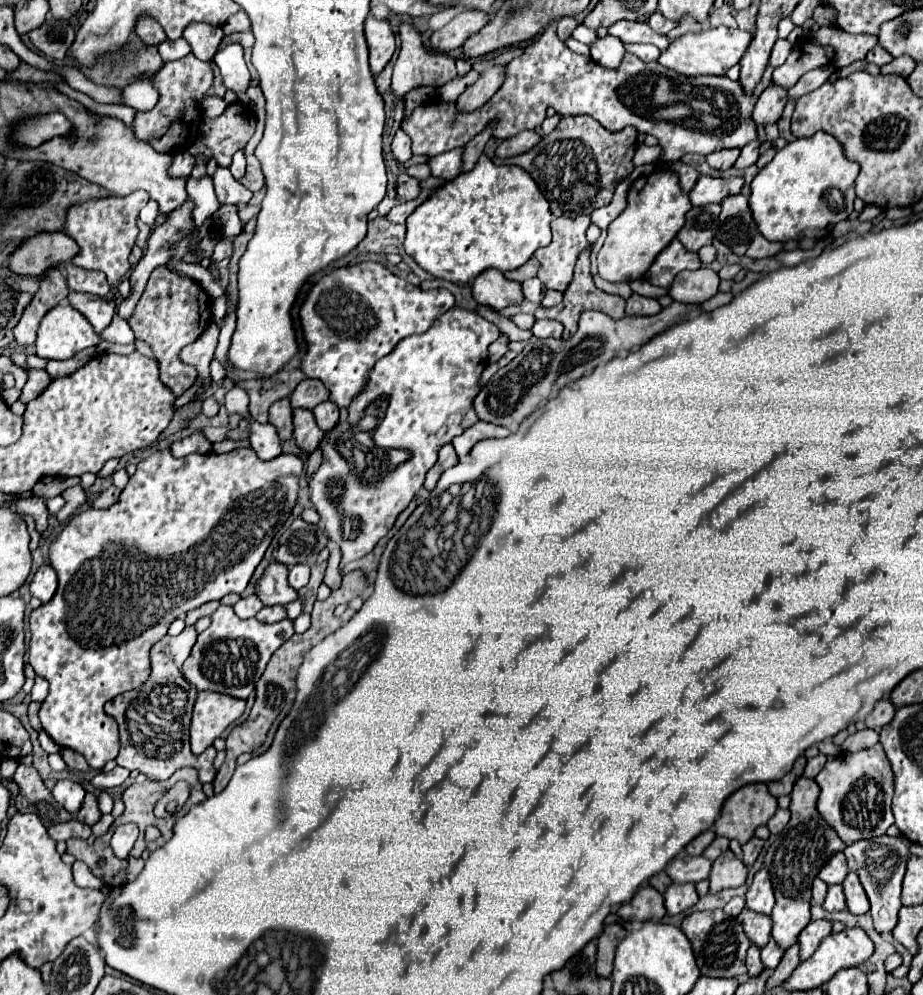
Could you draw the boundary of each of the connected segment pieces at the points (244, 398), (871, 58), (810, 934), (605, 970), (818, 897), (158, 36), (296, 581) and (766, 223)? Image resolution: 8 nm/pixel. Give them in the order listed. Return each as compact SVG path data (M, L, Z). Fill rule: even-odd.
M234 386L232 390L226 392L224 406L226 406L228 414L246 416L246 414L248 414L248 394L246 394L240 386Z
M874 46L874 48L866 54L866 60L868 60L868 62L874 62L874 64L878 64L878 66L884 66L884 64L892 62L892 56L890 56L882 46Z
M816 920L816 922L810 922L802 932L800 932L800 938L798 938L798 944L800 944L800 960L808 960L816 948L820 946L820 942L832 932L832 922L828 920Z
M608 924L604 926L602 936L598 938L598 960L596 960L596 972L598 976L608 978L612 974L612 962L616 954L618 942L626 938L626 930L620 924Z
M820 878L814 880L814 884L812 884L812 904L822 904L824 902L826 888L828 888L826 882L822 882Z
M140 18L134 32L136 32L136 34L140 36L140 40L142 40L144 44L148 44L148 46L158 46L158 44L162 44L164 40L168 40L168 38L166 38L166 32L162 30L162 26L160 26L156 20L152 20L152 18Z
M296 564L292 570L290 570L290 576L288 576L288 582L294 590L300 590L308 584L308 578L310 578L310 566L308 564Z
M818 132L810 138L796 138L794 142L786 144L782 150L776 152L770 164L766 164L756 178L752 180L752 194L750 194L750 210L758 224L758 230L768 240L798 240L798 238L822 238L832 232L832 228L850 216L854 210L854 180L860 172L858 162L846 158L842 144L828 132Z

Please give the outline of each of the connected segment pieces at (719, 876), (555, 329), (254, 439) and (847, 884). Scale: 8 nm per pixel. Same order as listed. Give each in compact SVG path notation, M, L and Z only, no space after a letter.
M732 850L724 852L718 860L712 864L710 872L710 894L716 894L724 888L738 888L746 882L746 866L742 860L734 856Z
M536 320L532 326L532 336L536 338L562 338L564 326L556 320Z
M248 418L250 420L250 446L254 448L254 452L258 454L258 458L262 460L270 460L274 456L278 456L282 452L282 444L280 444L280 438L274 430L274 426L270 422L266 424L260 424L260 422L254 422L254 418Z
M850 872L842 886L844 886L848 912L852 912L852 914L866 914L868 912L868 898L866 898L866 892L864 892L862 884L858 882L858 874Z

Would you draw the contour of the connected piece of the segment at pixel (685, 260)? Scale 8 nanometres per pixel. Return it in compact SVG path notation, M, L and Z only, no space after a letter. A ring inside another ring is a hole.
M672 240L654 260L650 270L646 272L646 280L654 286L668 288L670 282L674 282L676 274L682 270L698 270L702 266L696 252L688 252L680 240Z

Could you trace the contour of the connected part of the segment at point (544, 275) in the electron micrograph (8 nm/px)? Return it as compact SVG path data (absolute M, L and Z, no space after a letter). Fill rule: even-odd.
M590 216L578 218L554 218L552 220L552 242L540 248L534 256L540 260L538 278L548 290L564 292L574 274L574 262L578 254L592 244L586 240L586 230L592 224Z

